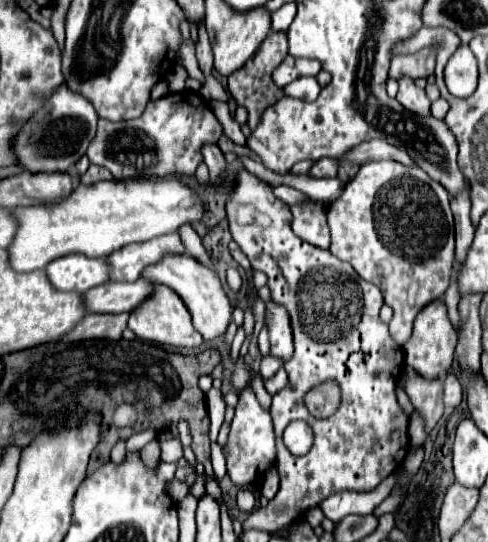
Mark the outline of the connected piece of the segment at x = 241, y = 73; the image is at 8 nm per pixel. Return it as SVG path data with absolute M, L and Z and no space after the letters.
M271 32L263 44L259 46L259 50L251 56L251 60L247 60L247 64L243 68L239 68L237 72L233 72L229 76L229 94L231 98L239 104L239 106L245 106L247 112L249 112L249 128L253 130L257 120L261 118L261 112L265 108L269 108L269 104L275 104L277 100L281 100L285 96L283 88L279 88L275 82L273 82L273 70L283 62L283 58L287 56L287 36L285 32Z

